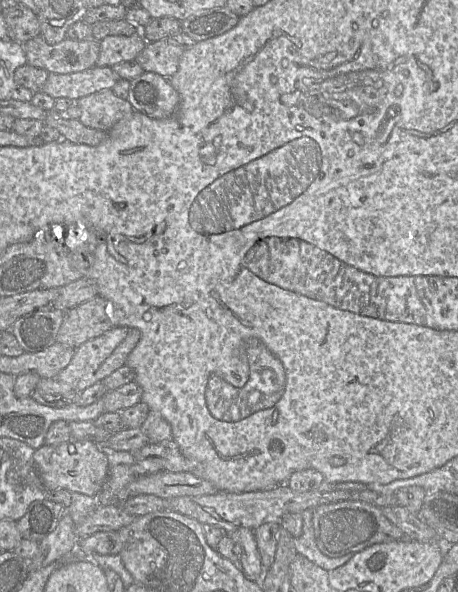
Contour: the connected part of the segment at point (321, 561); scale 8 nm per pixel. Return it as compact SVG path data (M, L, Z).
M305 510L301 513L303 528L301 536L294 539L296 550L298 554L303 555L321 568L329 572L333 571L346 564L355 553L351 552L340 557L330 557L324 554L316 544L312 514L313 510Z

